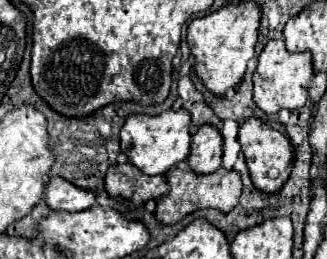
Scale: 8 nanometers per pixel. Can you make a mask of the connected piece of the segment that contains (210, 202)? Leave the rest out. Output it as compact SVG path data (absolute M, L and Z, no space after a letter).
M187 160L171 166L171 172L167 172L167 180L171 184L171 190L157 200L157 210L155 210L157 218L163 224L175 224L187 214L201 210L201 208L219 208L221 212L229 212L231 208L235 208L243 190L239 172L219 168L217 172L211 172L211 174L197 174L191 170Z

